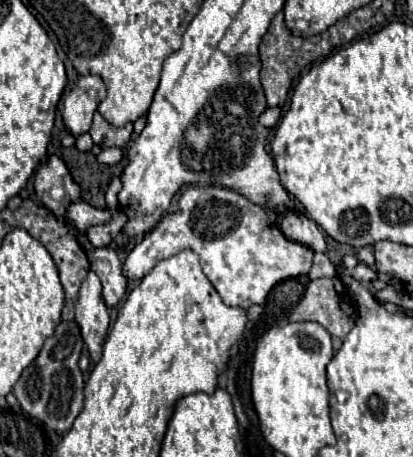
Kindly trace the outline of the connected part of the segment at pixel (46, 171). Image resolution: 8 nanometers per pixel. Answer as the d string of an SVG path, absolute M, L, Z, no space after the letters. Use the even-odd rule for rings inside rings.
M48 156L42 160L42 164L36 170L36 180L34 180L34 188L38 198L42 200L42 204L52 210L56 214L58 220L64 220L64 208L72 202L72 200L80 200L80 188L78 184L72 180L66 164L58 158L58 156ZM54 186L64 188L64 198L60 202L54 202L50 198L50 190Z

